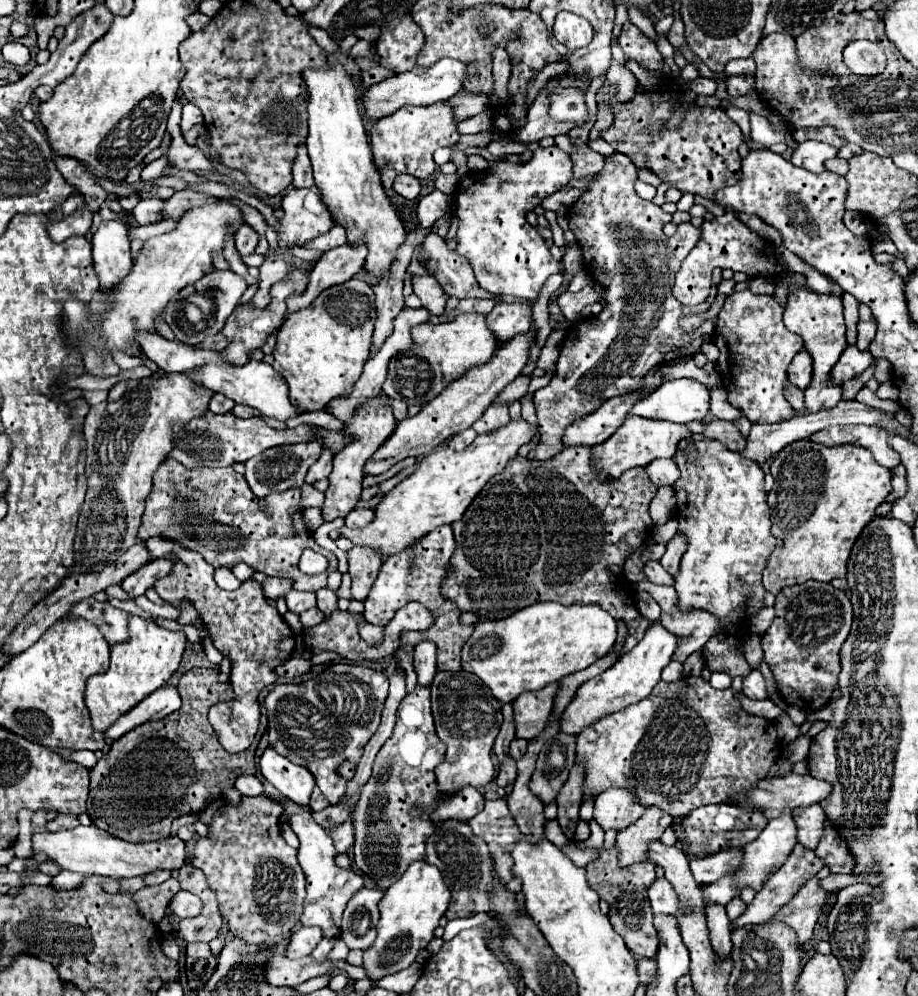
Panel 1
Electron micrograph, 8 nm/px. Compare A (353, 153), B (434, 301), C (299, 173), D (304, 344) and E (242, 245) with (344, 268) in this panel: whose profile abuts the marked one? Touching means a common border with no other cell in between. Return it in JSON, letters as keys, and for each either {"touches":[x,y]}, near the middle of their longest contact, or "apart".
{"A":{"touches":[366,248]},"B":"apart","C":"apart","D":{"touches":[318,295]},"E":"apart"}

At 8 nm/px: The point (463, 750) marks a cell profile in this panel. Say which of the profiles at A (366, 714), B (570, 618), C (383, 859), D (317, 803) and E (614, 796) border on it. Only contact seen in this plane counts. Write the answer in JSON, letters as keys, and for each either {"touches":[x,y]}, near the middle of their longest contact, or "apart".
{"A":"apart","B":{"touches":[484,684]},"C":{"touches":[438,738]},"D":"apart","E":"apart"}

